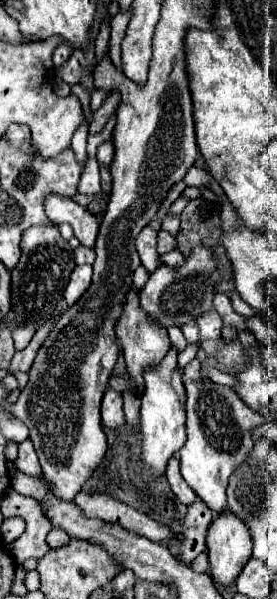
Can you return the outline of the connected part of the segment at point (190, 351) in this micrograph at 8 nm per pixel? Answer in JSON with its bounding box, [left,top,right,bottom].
[179,344,199,372]

